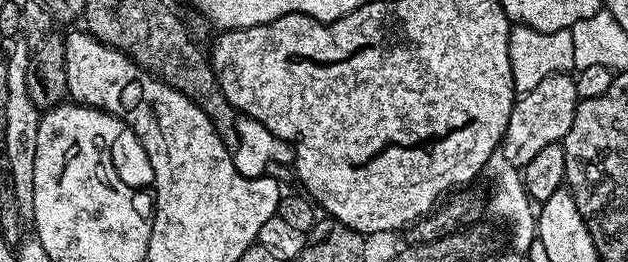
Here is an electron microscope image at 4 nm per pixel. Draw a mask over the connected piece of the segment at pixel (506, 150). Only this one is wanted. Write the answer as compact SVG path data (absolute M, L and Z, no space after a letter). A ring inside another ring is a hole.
M572 73L547 76L547 80L542 80L536 88L531 88L531 92L520 95L514 101L500 152L511 164L524 168L541 149L547 148L547 144L564 143L571 120L575 120L578 101L577 79Z

